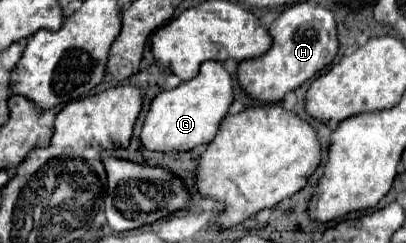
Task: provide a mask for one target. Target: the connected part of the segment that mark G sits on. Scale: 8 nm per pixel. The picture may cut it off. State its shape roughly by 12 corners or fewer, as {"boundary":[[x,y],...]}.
{"boundary":[[221,61],[159,93],[141,141],[151,151],[211,143],[233,103]]}

